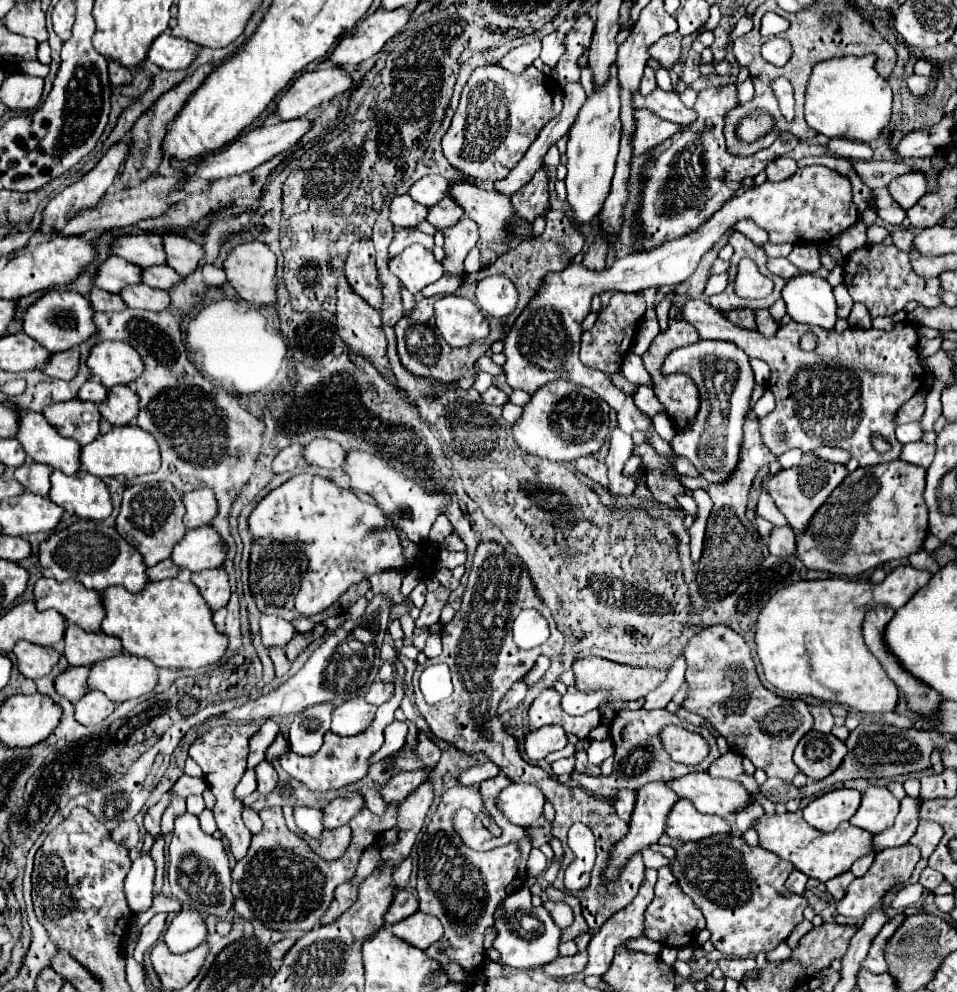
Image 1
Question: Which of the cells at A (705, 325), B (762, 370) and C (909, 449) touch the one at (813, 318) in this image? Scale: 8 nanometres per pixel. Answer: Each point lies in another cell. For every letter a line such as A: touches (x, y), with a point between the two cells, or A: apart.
A: touches (812, 325)
B: apart
C: apart

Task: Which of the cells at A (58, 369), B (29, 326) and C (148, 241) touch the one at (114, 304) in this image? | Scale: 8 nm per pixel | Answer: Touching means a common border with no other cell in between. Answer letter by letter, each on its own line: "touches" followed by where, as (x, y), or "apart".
A: apart
B: touches (90, 304)
C: apart

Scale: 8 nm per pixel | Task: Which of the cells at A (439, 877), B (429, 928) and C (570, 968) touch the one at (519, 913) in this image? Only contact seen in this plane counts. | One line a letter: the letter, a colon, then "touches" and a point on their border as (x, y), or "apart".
A: touches (501, 901)
B: apart
C: touches (551, 961)

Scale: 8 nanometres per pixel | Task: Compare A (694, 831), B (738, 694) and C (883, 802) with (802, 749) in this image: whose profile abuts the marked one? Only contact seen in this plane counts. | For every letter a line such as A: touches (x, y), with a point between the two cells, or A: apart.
A: apart
B: touches (795, 747)
C: apart

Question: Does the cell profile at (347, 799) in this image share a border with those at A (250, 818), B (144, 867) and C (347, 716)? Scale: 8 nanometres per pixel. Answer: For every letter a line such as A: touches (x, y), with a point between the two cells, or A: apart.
A: apart
B: apart
C: apart

